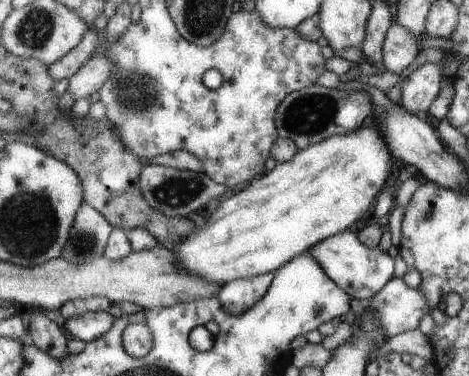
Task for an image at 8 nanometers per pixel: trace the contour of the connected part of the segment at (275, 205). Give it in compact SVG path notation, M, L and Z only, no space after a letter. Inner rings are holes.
M371 123L363 124L353 132L331 135L299 149L288 161L276 163L270 172L249 182L249 186L226 200L223 198L221 204L205 216L205 227L196 227L195 233L188 234L171 251L176 256L176 265L192 275L199 275L217 284L273 273L293 257L307 252L316 242L340 233L359 220L367 212L369 202L381 190L385 176L389 176L389 164L389 146L377 134L377 130L371 128Z

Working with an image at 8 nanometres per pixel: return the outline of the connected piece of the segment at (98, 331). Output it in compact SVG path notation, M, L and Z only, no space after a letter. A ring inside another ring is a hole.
M89 311L81 316L60 320L70 338L77 337L88 343L107 334L117 319L106 311Z

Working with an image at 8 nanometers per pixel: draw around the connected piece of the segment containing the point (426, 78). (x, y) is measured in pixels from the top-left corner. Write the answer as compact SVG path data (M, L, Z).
M425 63L403 79L399 104L413 114L424 115L444 81L439 63Z

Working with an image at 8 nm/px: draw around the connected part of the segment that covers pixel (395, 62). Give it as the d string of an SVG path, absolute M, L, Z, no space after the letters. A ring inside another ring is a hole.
M395 21L392 22L384 36L384 70L399 74L415 58L418 50L416 36Z

